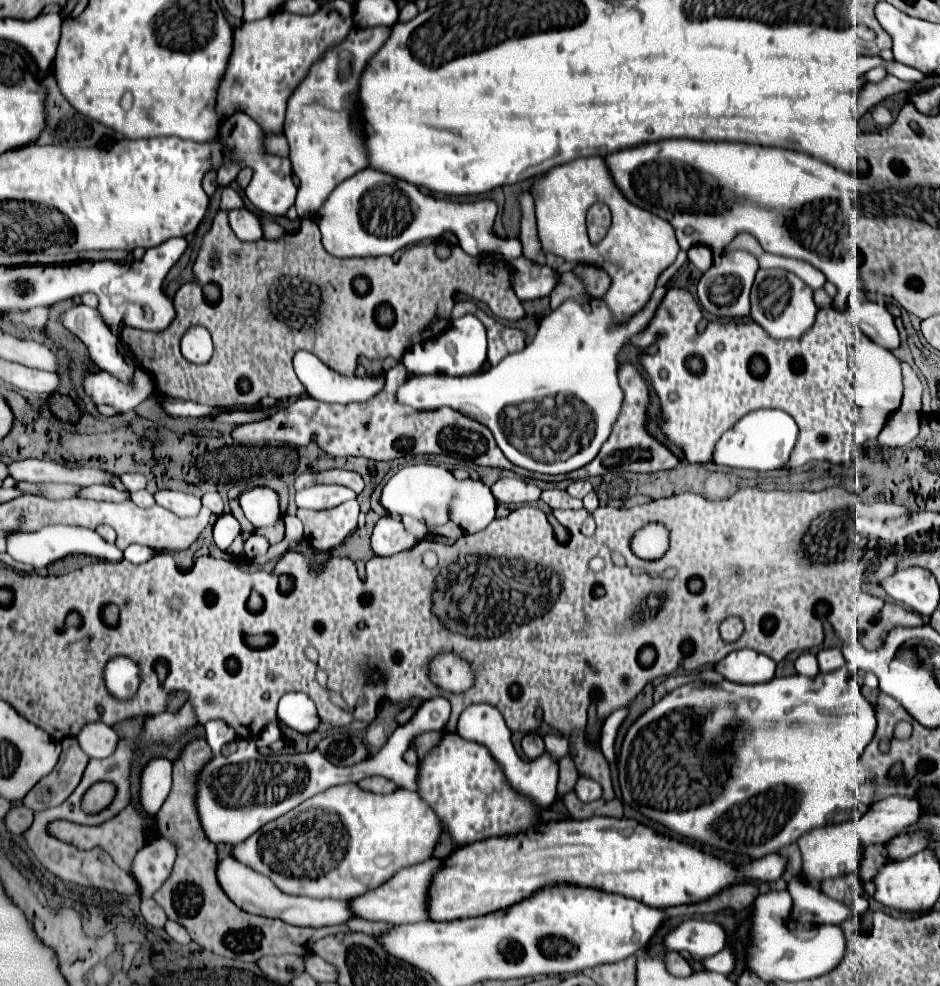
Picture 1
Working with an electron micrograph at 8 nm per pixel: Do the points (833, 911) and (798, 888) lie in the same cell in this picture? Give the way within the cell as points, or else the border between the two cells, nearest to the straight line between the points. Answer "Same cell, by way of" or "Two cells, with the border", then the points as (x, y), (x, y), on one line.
Same cell, by way of (815, 902)

